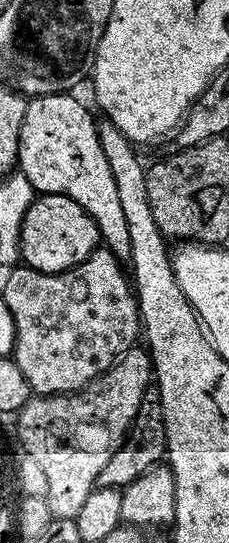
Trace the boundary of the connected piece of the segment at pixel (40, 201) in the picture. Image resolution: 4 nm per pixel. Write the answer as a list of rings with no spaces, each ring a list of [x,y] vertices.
[[[40,194],[33,199],[32,205],[26,210],[26,218],[22,218],[19,259],[27,267],[39,272],[71,272],[74,266],[83,262],[95,248],[101,247],[101,244],[100,231],[94,218],[90,218],[90,214],[86,214],[86,210],[78,206],[78,202],[58,194],[49,196]]]

